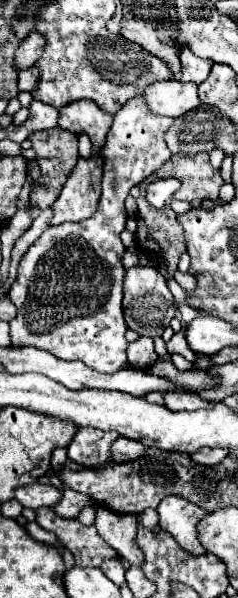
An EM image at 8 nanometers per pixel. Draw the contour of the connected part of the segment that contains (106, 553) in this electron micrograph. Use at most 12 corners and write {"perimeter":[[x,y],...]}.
{"perimeter":[[41,507],[35,521],[59,537],[77,565],[97,567],[117,551],[93,525]]}

